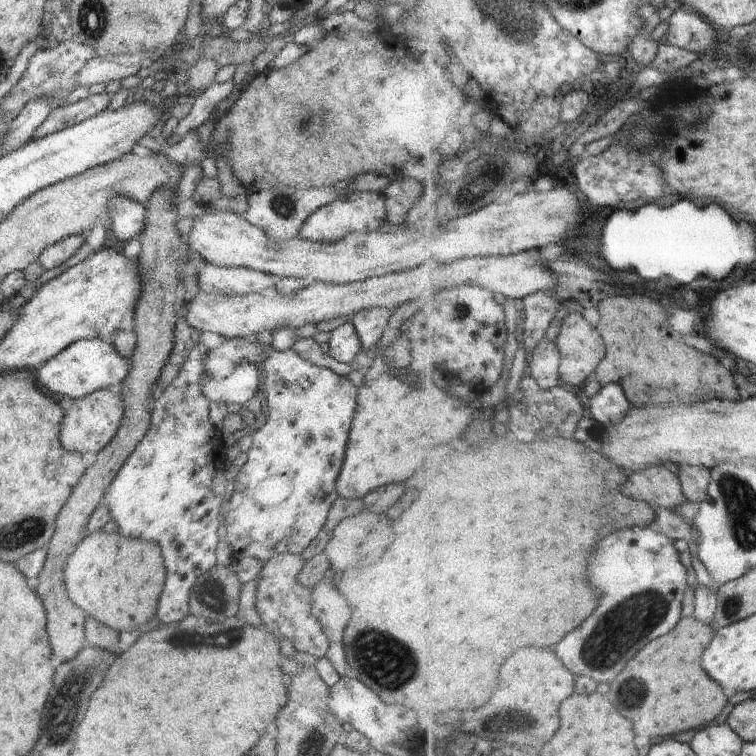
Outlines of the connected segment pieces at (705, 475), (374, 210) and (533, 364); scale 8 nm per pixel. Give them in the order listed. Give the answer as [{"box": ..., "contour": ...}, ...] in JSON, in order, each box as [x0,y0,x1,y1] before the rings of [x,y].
[{"box":[678,464,713,503],"contour":[[[685,464],[680,466],[678,475],[690,501],[703,503],[710,498],[709,488],[713,482],[713,469]]]},{"box":[299,191,386,243],"contour":[[[352,191],[350,194],[340,196],[330,204],[325,204],[315,210],[302,224],[299,235],[315,243],[335,243],[350,233],[367,233],[380,230],[382,224],[385,223],[386,215],[385,199],[382,194]]]},{"box":[529,336,563,390],"contour":[[[550,336],[542,339],[529,356],[531,374],[546,390],[563,385],[561,380],[562,364],[563,356],[558,342]]]}]

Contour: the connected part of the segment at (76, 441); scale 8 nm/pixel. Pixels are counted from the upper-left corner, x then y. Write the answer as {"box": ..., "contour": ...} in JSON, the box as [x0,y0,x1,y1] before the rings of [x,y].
{"box":[60,389,124,455],"contour":[[[102,389],[90,393],[88,396],[74,399],[71,408],[61,422],[60,442],[62,448],[81,455],[86,452],[99,453],[119,429],[124,409],[124,401],[120,393],[115,393],[110,389]]]}

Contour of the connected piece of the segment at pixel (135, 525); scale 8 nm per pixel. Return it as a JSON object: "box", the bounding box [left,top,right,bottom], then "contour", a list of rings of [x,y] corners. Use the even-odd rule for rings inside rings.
{"box":[104,359,226,622],"contour":[[[187,359],[180,368],[176,378],[156,395],[151,411],[151,423],[146,436],[132,451],[128,460],[122,465],[118,474],[104,496],[104,502],[110,509],[122,534],[132,539],[146,539],[156,542],[162,550],[164,560],[172,560],[172,586],[170,586],[170,602],[158,604],[156,618],[160,622],[180,622],[189,615],[189,592],[195,580],[217,565],[216,546],[218,546],[217,530],[221,522],[220,510],[225,502],[226,446],[221,438],[221,431],[212,425],[208,406],[210,400],[201,389],[201,380],[207,375],[207,368],[202,361]]]}

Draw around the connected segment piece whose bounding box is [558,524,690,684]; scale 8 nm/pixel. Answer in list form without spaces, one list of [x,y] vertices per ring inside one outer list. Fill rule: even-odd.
[[[656,524],[648,527],[626,528],[622,532],[614,532],[602,544],[598,544],[598,552],[590,556],[590,582],[600,592],[598,610],[593,612],[590,620],[582,624],[582,628],[574,630],[562,644],[558,646],[558,656],[566,662],[566,666],[576,676],[590,676],[598,682],[614,682],[628,662],[654,638],[672,632],[681,623],[683,604],[690,584],[688,570],[682,564],[680,551],[674,546],[676,540],[666,536]]]

